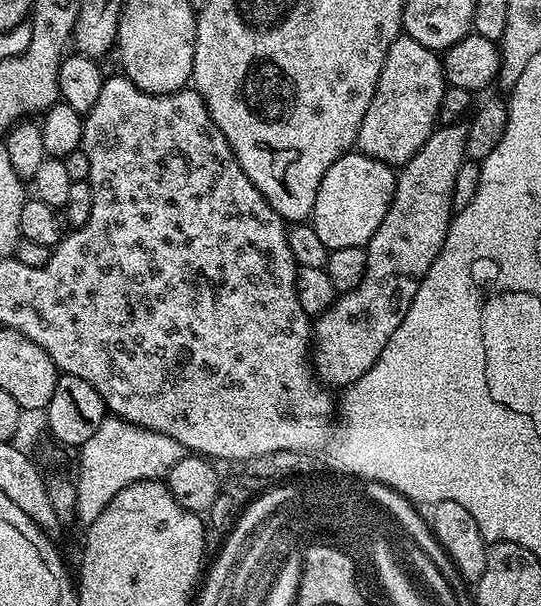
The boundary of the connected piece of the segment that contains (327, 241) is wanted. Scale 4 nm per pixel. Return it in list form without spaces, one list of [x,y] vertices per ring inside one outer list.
[[[361,153],[341,155],[328,169],[316,195],[312,224],[329,252],[349,247],[365,247],[372,233],[380,229],[384,213],[394,199],[396,171],[391,164]]]

